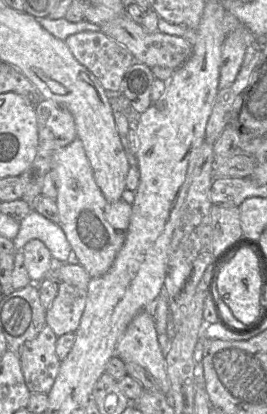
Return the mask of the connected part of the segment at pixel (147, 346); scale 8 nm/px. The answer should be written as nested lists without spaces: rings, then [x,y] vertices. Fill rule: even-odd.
[[[148,310],[141,311],[130,322],[117,343],[116,355],[125,363],[133,362],[145,368],[157,381],[160,391],[165,395],[169,393],[170,380],[167,375],[165,356],[158,342],[154,318]]]

